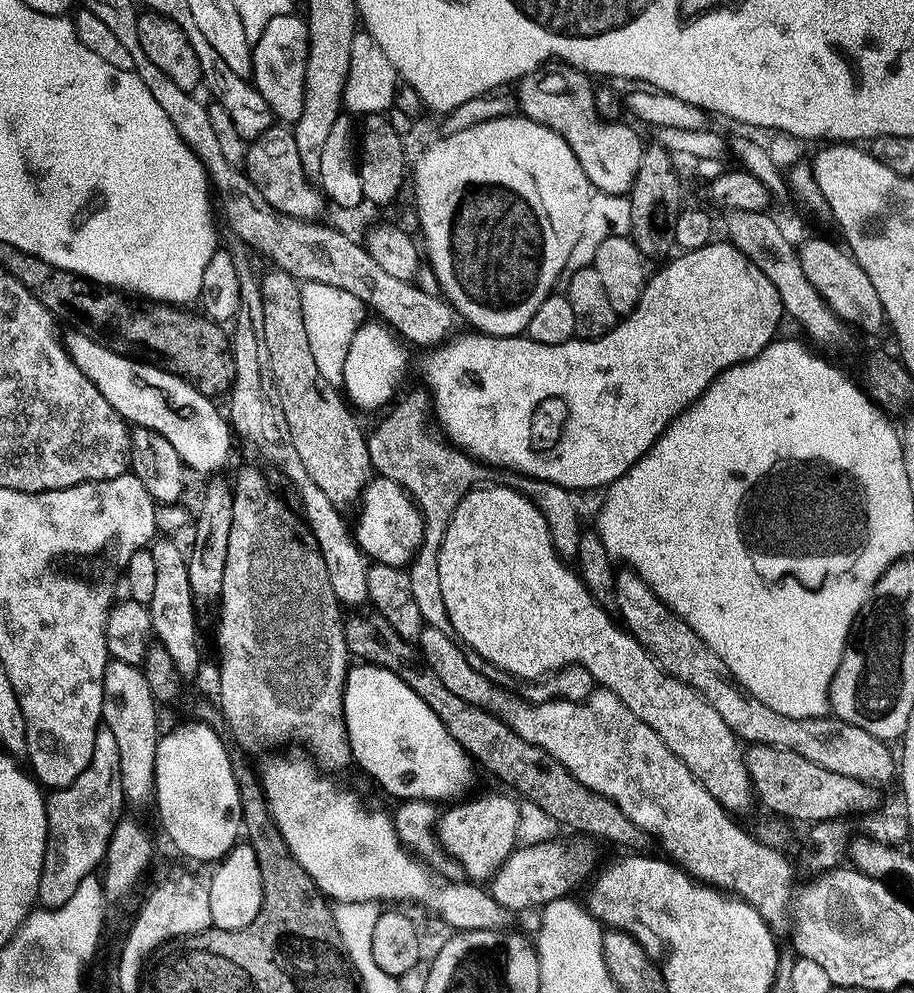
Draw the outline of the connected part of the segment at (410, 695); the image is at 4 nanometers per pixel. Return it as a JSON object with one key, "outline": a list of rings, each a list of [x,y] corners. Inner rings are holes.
{"outline":[[[367,662],[349,667],[344,712],[355,767],[373,776],[397,801],[451,801],[463,790],[473,761],[442,726],[438,714],[398,674]]]}

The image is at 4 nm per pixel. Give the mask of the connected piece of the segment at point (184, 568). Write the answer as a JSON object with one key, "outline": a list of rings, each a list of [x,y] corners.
{"outline":[[[160,538],[151,545],[157,580],[154,585],[154,598],[147,604],[152,619],[155,639],[166,655],[173,660],[181,677],[192,676],[200,668],[200,648],[196,645],[196,612],[198,605],[192,595],[188,558],[183,556],[169,538]]]}

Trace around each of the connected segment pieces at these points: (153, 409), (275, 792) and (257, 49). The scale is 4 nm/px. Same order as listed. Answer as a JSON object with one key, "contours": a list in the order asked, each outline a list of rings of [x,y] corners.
{"contours":[[[[72,330],[69,334],[66,351],[78,370],[82,370],[82,374],[98,386],[102,398],[106,398],[106,402],[110,402],[110,406],[114,406],[116,413],[123,416],[125,421],[162,434],[166,442],[178,450],[193,473],[216,474],[221,471],[220,467],[232,452],[234,432],[225,413],[221,409],[219,412],[212,405],[215,403],[203,396],[194,385],[187,384],[181,376],[175,376],[156,364],[133,358],[107,343],[93,340],[79,330]]],[[[280,756],[270,761],[264,772],[262,768],[264,797],[272,812],[276,829],[282,834],[290,854],[329,901],[345,904],[367,900],[417,900],[418,903],[433,908],[452,930],[466,932],[509,925],[507,923],[512,919],[511,912],[502,907],[485,887],[472,882],[445,882],[439,875],[431,876],[429,867],[401,844],[395,832],[393,817],[388,812],[375,812],[374,809],[367,808],[356,793],[344,790],[342,785],[335,784],[331,779],[335,780],[321,771],[308,756]]],[[[284,13],[268,20],[253,47],[253,84],[272,108],[273,115],[286,124],[295,123],[305,109],[304,80],[308,68],[308,45],[307,23],[296,14]]]]}

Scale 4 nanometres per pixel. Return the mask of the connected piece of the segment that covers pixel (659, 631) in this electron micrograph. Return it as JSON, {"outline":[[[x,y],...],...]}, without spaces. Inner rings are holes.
{"outline":[[[622,568],[617,571],[615,588],[616,610],[623,618],[621,621],[625,629],[655,657],[664,672],[668,672],[672,677],[678,678],[679,681],[702,694],[706,702],[718,711],[718,715],[741,741],[749,745],[765,744],[794,750],[794,754],[802,754],[802,758],[810,758],[810,762],[814,762],[814,766],[822,766],[822,770],[834,770],[834,774],[846,774],[847,777],[858,778],[867,784],[885,786],[884,784],[890,783],[891,780],[893,783],[897,779],[898,760],[893,749],[891,752],[888,749],[891,747],[874,734],[866,734],[862,726],[854,726],[850,722],[833,718],[828,714],[814,718],[790,718],[786,714],[778,714],[778,710],[770,710],[766,702],[754,698],[754,694],[750,694],[736,680],[730,666],[726,666],[726,662],[722,662],[722,658],[710,646],[707,646],[702,638],[698,637],[697,632],[684,619],[677,616],[667,604],[664,604],[651,586],[631,568],[625,568],[625,570]]]}

